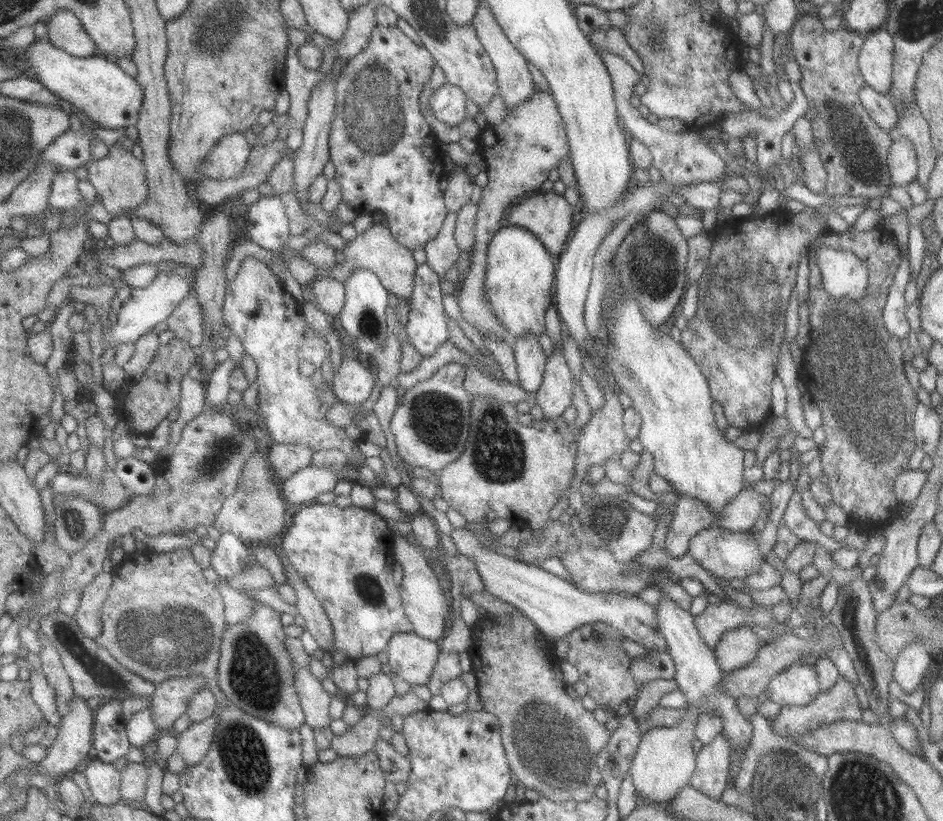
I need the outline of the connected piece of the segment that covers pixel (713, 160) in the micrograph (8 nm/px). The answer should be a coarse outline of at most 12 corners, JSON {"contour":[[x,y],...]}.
{"contour":[[600,52],[622,128],[674,187],[717,183],[726,164],[698,135],[663,131],[629,102],[640,74]]}

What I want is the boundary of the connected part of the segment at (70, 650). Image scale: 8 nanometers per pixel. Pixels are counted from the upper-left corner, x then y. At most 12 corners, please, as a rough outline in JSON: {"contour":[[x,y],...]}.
{"contour":[[47,614],[40,631],[81,698],[151,701],[158,684],[117,661],[78,621]]}

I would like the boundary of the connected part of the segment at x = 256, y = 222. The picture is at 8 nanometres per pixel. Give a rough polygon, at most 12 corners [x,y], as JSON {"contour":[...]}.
{"contour":[[281,196],[247,211],[247,239],[271,252],[287,248],[291,222]]}

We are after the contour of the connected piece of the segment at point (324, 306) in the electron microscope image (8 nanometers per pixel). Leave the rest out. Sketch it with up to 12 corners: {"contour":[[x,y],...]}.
{"contour":[[332,276],[315,280],[320,310],[337,318],[346,285]]}

